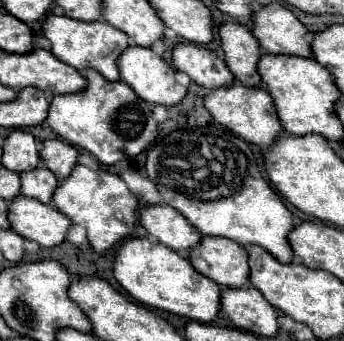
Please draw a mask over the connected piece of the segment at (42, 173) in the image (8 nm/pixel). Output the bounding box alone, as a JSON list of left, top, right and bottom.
[20,167,58,205]

